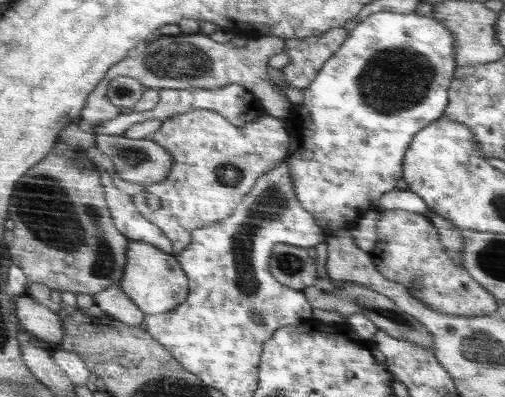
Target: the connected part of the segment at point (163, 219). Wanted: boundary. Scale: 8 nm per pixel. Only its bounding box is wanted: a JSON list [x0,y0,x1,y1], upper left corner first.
[133,109,291,256]

